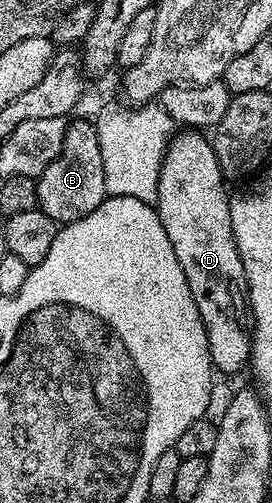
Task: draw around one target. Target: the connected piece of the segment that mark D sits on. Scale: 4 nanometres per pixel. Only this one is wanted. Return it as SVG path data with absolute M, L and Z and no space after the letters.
M182 129L171 138L162 159L156 210L172 249L176 249L180 269L188 277L196 309L200 309L213 370L234 375L250 362L252 331L242 324L248 319L246 278L232 233L227 184L216 161L213 142L202 135L205 134L198 129Z

